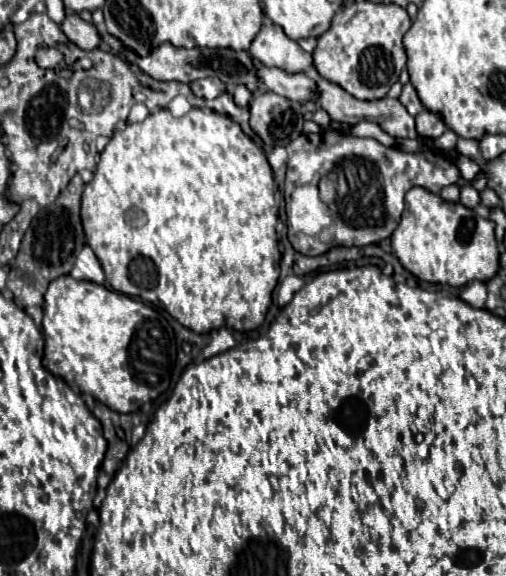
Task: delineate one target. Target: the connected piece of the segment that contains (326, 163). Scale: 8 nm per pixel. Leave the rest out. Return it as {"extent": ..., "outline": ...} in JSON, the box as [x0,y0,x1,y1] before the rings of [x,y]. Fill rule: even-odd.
{"extent":[286,129,460,255],"outline":[[[324,129],[320,133],[300,135],[288,149],[288,171],[286,171],[286,215],[288,215],[288,237],[292,247],[304,255],[322,255],[332,247],[364,247],[380,243],[390,237],[402,215],[402,201],[406,191],[420,183],[420,187],[440,193],[442,187],[458,183],[460,171],[454,161],[438,151],[434,153],[408,153],[398,147],[384,147],[376,139],[344,135],[336,129]]]}

